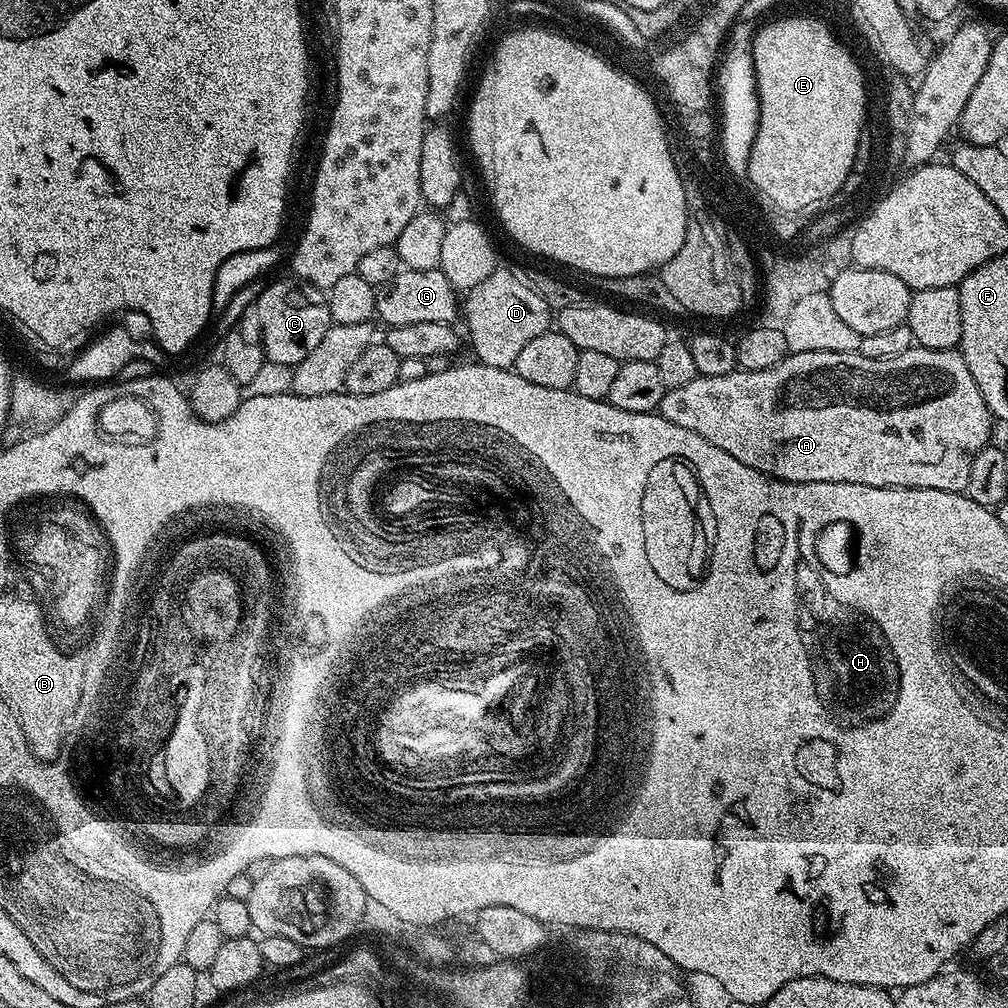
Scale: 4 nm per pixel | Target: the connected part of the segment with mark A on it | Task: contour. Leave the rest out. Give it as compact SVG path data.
M914 346L906 350L906 354L894 354L894 358L866 358L861 352L794 352L778 366L770 366L770 370L745 372L737 370L722 378L697 376L694 382L686 382L686 386L669 388L664 393L658 409L674 426L686 426L688 432L697 432L706 438L706 442L714 442L718 450L726 450L726 454L738 458L746 466L759 472L765 472L776 480L788 480L791 484L813 484L814 482L834 482L835 484L865 484L875 488L925 488L926 490L946 490L947 492L964 492L966 482L970 482L970 466L976 455L989 447L992 436L994 417L982 398L982 390L978 390L978 382L974 382L974 374L970 374L970 366L966 366L963 354L956 348L946 350L930 350Z

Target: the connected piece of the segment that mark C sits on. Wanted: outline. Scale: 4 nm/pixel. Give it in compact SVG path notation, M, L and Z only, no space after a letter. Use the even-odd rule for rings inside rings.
M287 278L268 284L256 300L256 320L260 323L258 340L268 360L294 366L322 342L326 330L333 325L325 289L315 288L310 282Z

